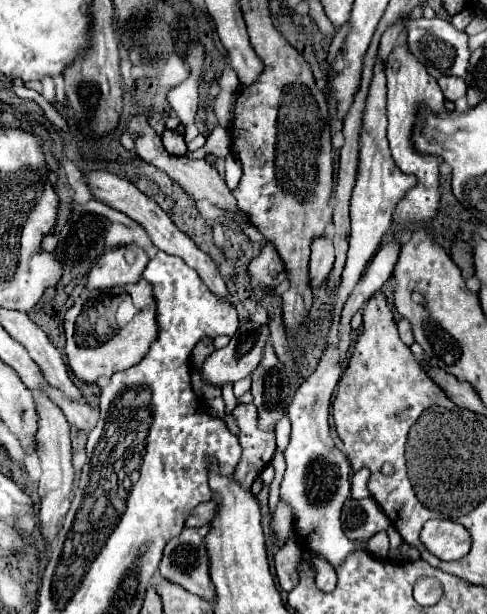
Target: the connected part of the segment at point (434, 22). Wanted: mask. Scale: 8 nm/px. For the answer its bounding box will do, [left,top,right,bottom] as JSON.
[408,18,470,78]

